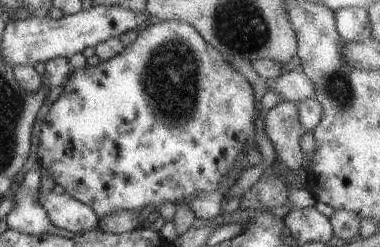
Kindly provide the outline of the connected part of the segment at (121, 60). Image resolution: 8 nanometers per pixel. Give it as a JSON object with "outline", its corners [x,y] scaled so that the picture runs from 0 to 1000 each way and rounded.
{"outline":[[[468,81],[403,85],[379,117],[363,126],[353,174],[339,178],[311,223],[282,243],[266,243],[253,267],[226,263],[197,279],[166,332],[168,356],[153,401],[142,409],[113,486],[105,530],[100,628],[105,680],[124,680],[145,741],[163,749],[184,798],[234,830],[263,883],[295,870],[311,854],[363,858],[389,830],[416,846],[432,822],[453,818],[495,830],[500,810],[521,798],[524,781],[553,781],[579,757],[579,733],[592,721],[600,688],[621,660],[632,615],[653,591],[674,583],[668,567],[668,486],[679,466],[668,360],[645,308],[637,308],[605,259],[574,198],[555,186],[495,89]]]}

